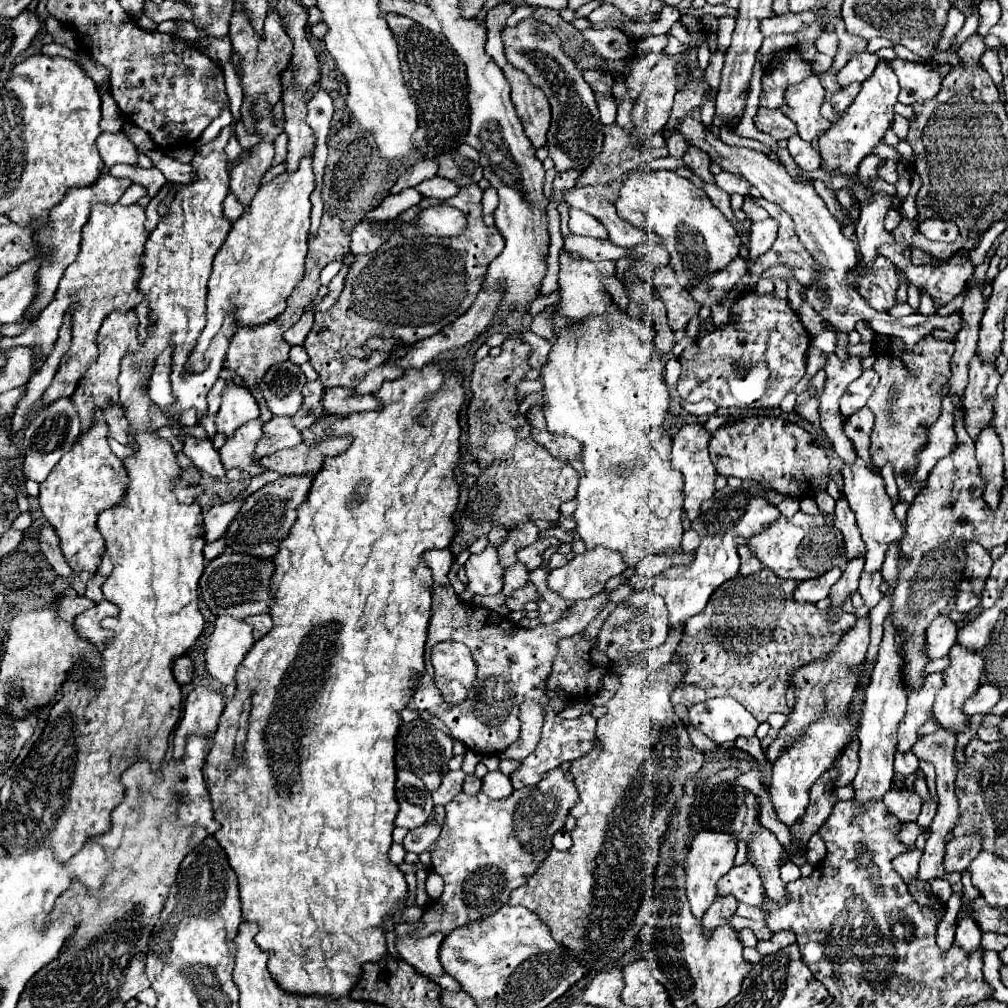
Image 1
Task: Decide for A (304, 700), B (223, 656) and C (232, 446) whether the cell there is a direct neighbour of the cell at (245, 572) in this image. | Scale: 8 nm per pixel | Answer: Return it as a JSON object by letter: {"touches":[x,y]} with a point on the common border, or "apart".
{"A":{"touches":[269,585]},"B":{"touches":[231,616]},"C":"apart"}

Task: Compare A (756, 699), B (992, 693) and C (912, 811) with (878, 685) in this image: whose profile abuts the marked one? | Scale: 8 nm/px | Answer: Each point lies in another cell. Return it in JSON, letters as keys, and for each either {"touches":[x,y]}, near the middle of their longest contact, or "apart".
{"A":"apart","B":"apart","C":{"touches":[886,792]}}

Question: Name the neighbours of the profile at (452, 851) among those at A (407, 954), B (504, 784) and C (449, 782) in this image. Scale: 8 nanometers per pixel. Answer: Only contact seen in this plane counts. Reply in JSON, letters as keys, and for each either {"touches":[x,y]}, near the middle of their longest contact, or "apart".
{"A":{"touches":[425,935]},"B":{"touches":[494,798]},"C":{"touches":[453,797]}}

